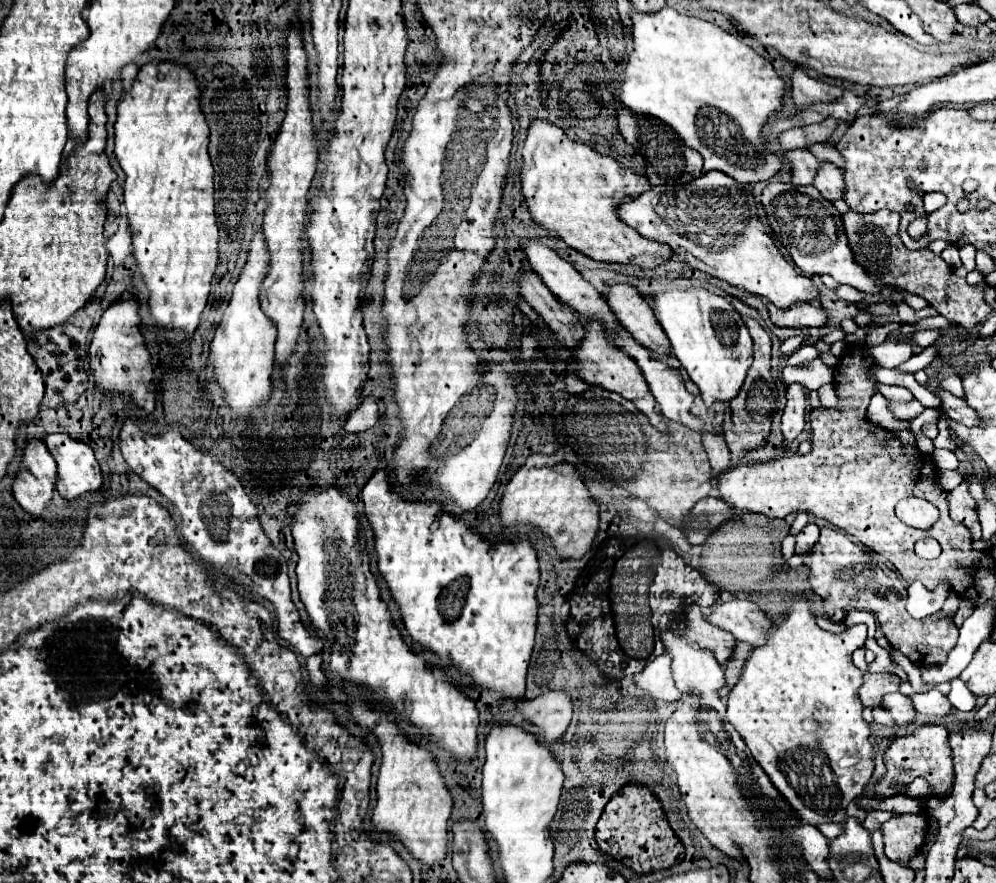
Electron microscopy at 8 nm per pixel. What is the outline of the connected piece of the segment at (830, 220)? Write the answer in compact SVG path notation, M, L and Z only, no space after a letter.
M777 185L765 187L761 195L761 207L765 211L771 235L787 249L795 265L807 275L831 275L837 283L855 287L857 291L877 295L881 281L871 279L863 267L855 265L847 237L843 237L843 223L839 221L841 213L827 201L813 185L797 187L795 191L781 193Z

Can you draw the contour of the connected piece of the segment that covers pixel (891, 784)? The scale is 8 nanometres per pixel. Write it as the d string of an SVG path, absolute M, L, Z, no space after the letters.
M925 723L917 725L917 729L911 735L897 737L885 751L885 767L887 767L885 777L873 783L879 799L901 793L917 775L921 775L933 787L933 795L943 797L943 793L947 793L953 781L953 761L951 749L947 745L947 729L943 725Z

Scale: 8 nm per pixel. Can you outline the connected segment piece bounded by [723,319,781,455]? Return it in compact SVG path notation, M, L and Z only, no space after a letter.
M747 319L745 325L753 337L753 365L747 371L747 377L739 395L729 401L725 409L725 421L723 421L725 441L733 455L741 455L743 451L755 449L757 445L767 441L769 429L771 429L771 415L775 415L781 405L777 397L777 387L773 383L775 379L771 377L771 339L767 331L755 319Z

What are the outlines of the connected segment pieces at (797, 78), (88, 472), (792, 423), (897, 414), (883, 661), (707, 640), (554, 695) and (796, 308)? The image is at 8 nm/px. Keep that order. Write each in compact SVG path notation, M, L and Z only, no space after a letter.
M795 67L791 73L791 101L799 109L805 109L809 103L833 101L833 97L839 97L839 93L843 93L843 89L811 77L801 67Z
M61 433L47 435L45 445L57 461L57 491L63 499L77 499L85 491L101 489L101 469L89 445Z
M791 383L787 387L785 397L787 397L787 405L781 419L781 431L783 431L783 441L789 443L795 437L799 437L799 433L805 427L809 397L805 395L805 387L801 387L799 383Z
M913 399L913 401L889 401L889 411L893 413L895 419L899 421L905 421L905 419L911 419L911 417L917 417L919 413L923 412L923 405Z
M866 641L866 649L871 649L875 653L875 661L869 665L869 671L891 671L899 677L907 677L905 671L901 669L901 665L893 663L890 658L888 651L878 645L876 641Z
M697 605L685 609L685 637L703 649L709 649L721 663L731 657L731 649L737 643L731 633L709 625Z
M549 691L531 701L519 701L517 709L535 727L543 729L543 743L551 745L559 741L569 727L571 695L561 691Z
M797 301L787 309L779 309L767 303L771 321L781 327L823 327L827 323L827 311L817 301Z

